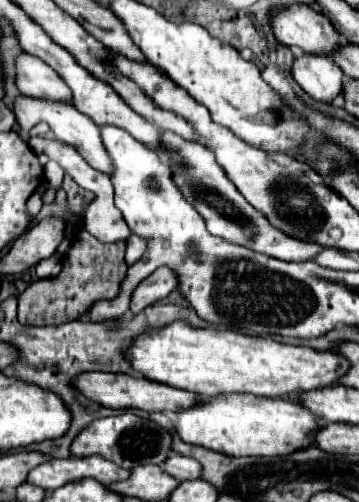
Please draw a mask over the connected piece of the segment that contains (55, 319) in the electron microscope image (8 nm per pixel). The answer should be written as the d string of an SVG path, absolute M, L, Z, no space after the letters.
M81 220L61 274L55 278L35 280L23 294L19 294L19 322L25 326L57 326L85 316L95 300L115 298L121 292L121 282L129 270L123 258L125 246L125 240L117 240L113 244L99 242L85 230L85 222Z

